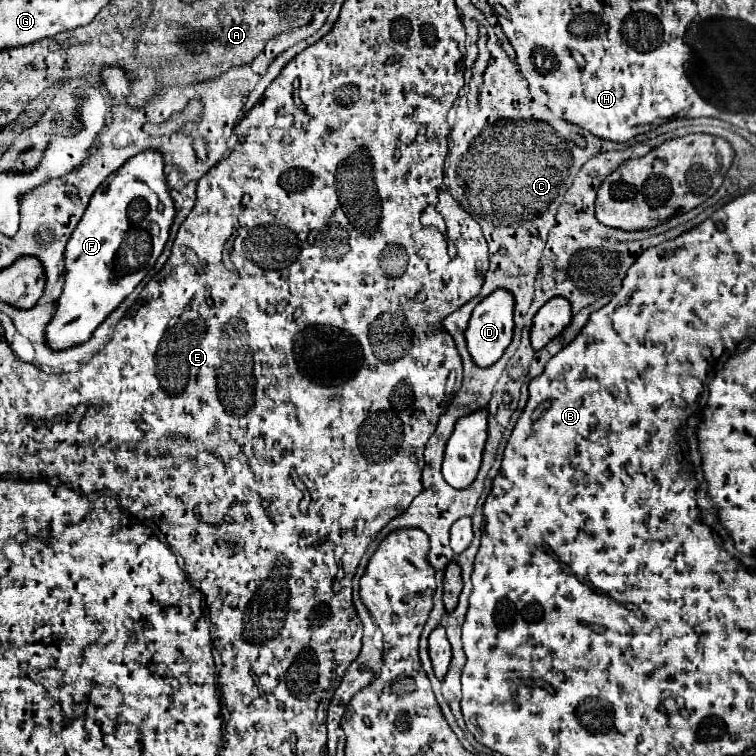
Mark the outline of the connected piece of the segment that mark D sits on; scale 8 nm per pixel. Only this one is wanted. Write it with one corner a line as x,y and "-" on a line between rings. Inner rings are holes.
495,289
491,295
487,295
473,309
469,327
465,331
465,339
467,339
467,349
477,365
481,365
481,367
493,365
503,355
507,345
511,343
511,339
513,339
513,309
515,309
515,299
513,299
511,291
507,291
507,289

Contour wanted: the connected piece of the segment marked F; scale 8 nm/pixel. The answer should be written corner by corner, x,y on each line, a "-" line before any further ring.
155,149
141,151
99,185
65,249
65,287
61,297
57,299
55,317
51,319
47,329
49,347
65,349
79,345
91,337
91,333
103,323
103,319
139,285
139,281
155,265
169,239
169,229
175,215
177,207
169,193
165,159

